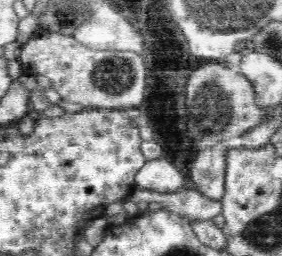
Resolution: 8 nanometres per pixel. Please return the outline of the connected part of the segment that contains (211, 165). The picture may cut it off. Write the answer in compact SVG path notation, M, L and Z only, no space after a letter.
M219 143L202 149L192 163L190 179L194 188L208 199L221 201L225 192L227 143Z

